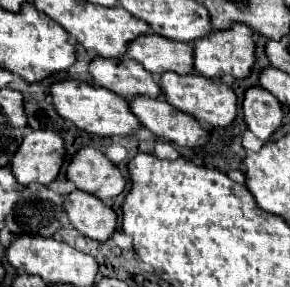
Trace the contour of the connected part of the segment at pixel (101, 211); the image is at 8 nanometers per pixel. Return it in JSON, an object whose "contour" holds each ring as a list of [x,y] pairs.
{"contour":[[[73,191],[65,197],[65,211],[71,225],[85,237],[95,241],[109,241],[117,231],[117,215],[95,195]]]}

